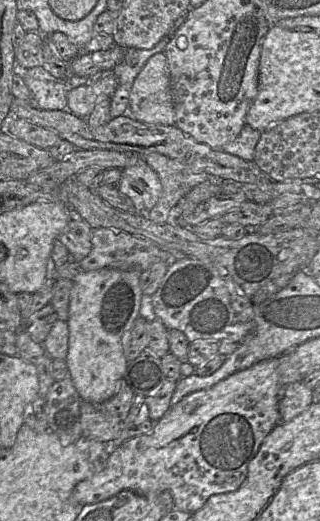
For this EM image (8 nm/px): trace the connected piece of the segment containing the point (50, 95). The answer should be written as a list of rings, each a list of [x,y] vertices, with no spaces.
[[[16,65],[16,72],[22,76],[26,86],[31,92],[31,104],[37,108],[44,110],[64,110],[69,111],[67,103],[67,93],[71,90],[71,87],[65,85],[63,81],[48,81],[35,79],[29,75],[26,75],[26,70],[30,68],[21,68]]]

